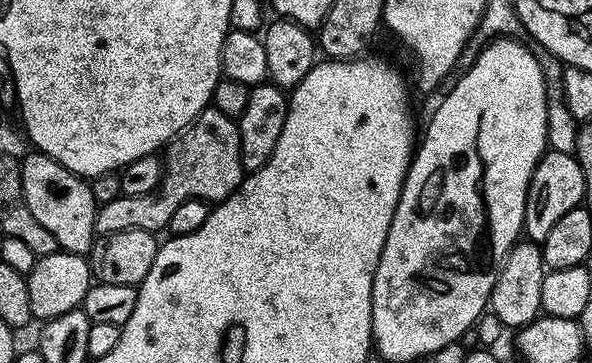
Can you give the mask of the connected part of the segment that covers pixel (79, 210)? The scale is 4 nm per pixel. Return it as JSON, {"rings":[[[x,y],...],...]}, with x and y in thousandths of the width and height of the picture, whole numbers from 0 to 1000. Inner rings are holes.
{"rings":[[[61,416],[51,424],[32,463],[44,559],[56,598],[83,634],[111,700],[152,705],[154,678],[164,664],[160,612],[171,573],[152,518],[155,512],[93,438]]]}

